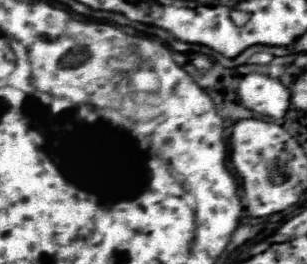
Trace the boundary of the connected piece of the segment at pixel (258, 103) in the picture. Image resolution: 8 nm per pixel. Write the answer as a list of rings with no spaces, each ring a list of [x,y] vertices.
[[[249,73],[239,83],[239,97],[243,105],[255,113],[281,119],[289,109],[289,89],[281,81],[271,79],[269,75]]]

